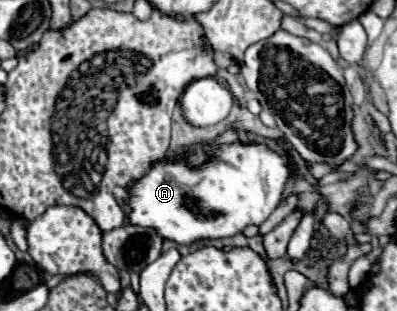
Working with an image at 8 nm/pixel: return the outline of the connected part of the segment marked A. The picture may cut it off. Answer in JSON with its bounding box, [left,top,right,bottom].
[126,144,290,244]

